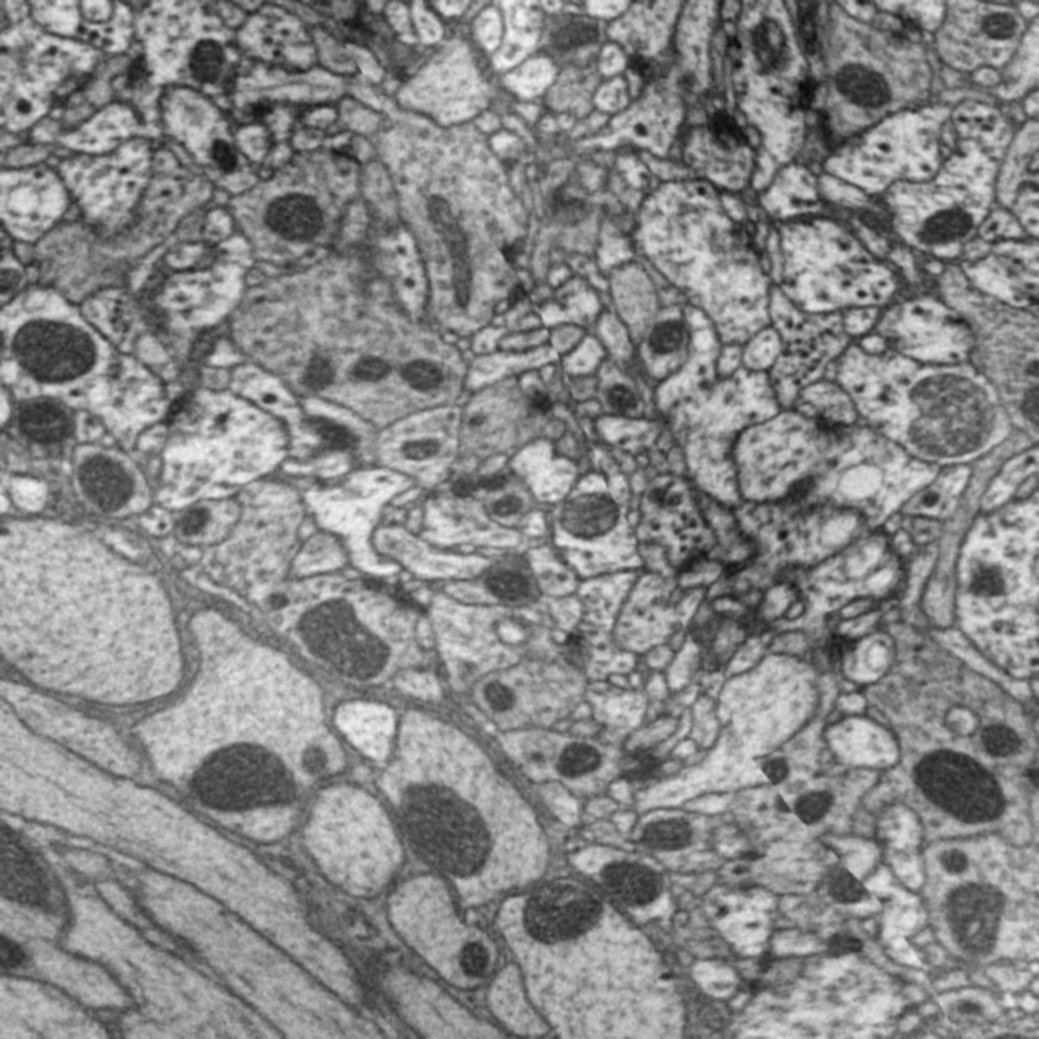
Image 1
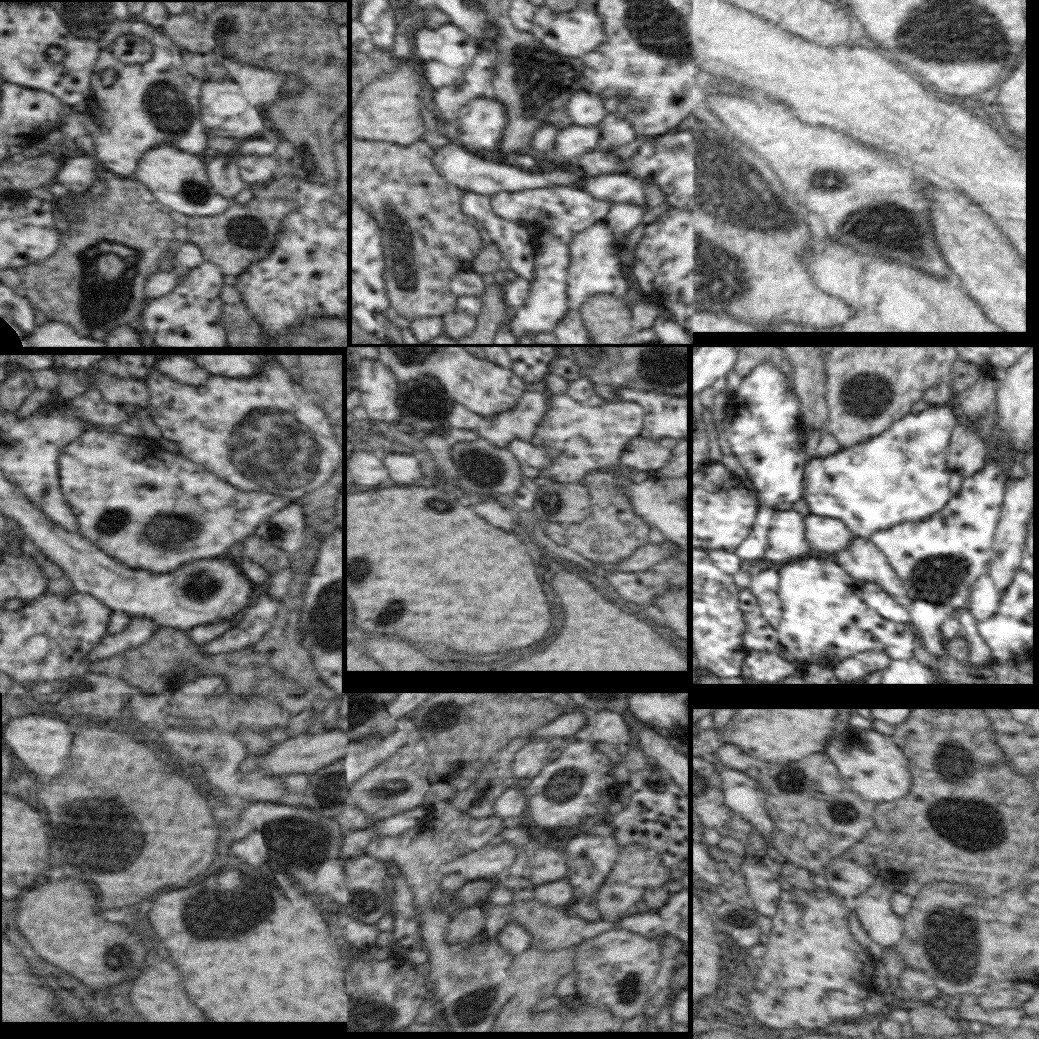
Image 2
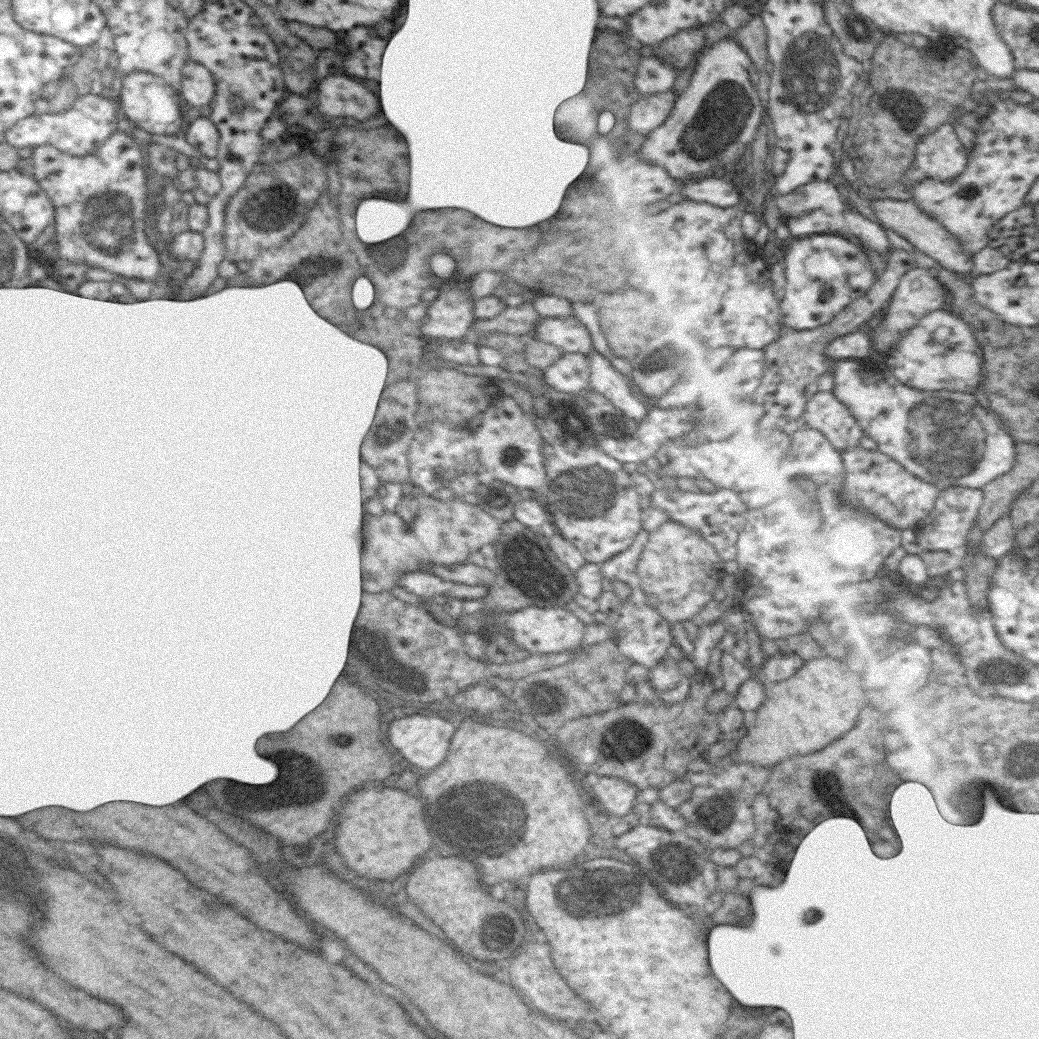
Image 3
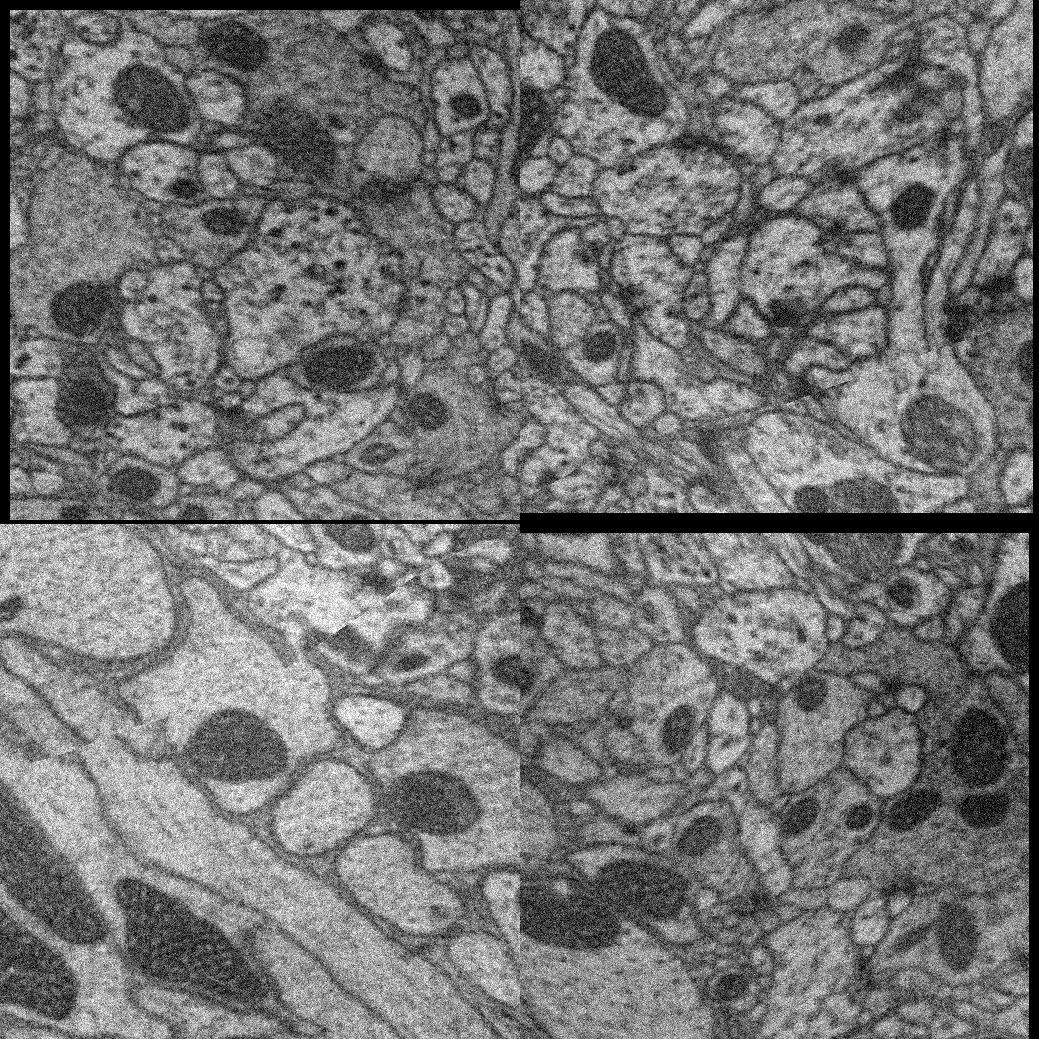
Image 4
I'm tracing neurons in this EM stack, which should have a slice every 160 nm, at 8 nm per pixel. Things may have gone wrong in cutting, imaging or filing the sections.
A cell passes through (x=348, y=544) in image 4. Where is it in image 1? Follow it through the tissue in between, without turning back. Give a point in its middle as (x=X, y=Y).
(x=431, y=564)

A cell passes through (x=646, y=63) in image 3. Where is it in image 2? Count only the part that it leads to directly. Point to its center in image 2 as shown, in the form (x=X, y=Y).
(x=586, y=107)

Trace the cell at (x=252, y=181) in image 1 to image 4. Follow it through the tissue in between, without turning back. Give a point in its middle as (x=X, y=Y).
(x=164, y=173)

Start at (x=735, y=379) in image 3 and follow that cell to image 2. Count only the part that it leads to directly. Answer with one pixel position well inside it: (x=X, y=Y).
(x=761, y=667)

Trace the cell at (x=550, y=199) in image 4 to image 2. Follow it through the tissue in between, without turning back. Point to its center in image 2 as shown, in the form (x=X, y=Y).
(x=616, y=188)

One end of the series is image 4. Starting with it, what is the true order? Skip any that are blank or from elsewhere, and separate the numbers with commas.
4, 2, 1, 3

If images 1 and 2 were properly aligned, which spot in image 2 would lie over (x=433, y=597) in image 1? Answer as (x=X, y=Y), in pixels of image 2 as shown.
(x=432, y=947)

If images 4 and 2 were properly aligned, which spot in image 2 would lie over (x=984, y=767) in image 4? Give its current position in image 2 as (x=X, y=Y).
(x=960, y=782)

